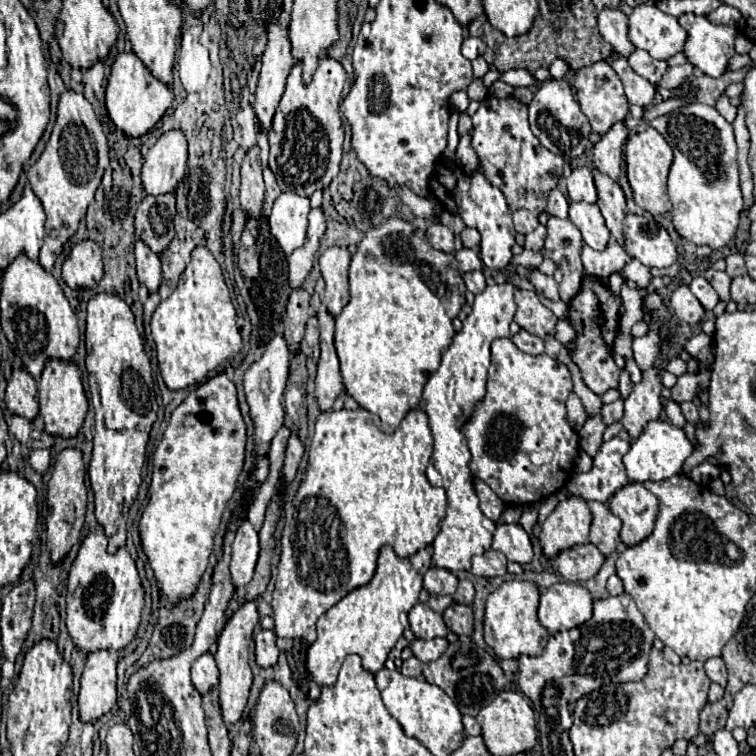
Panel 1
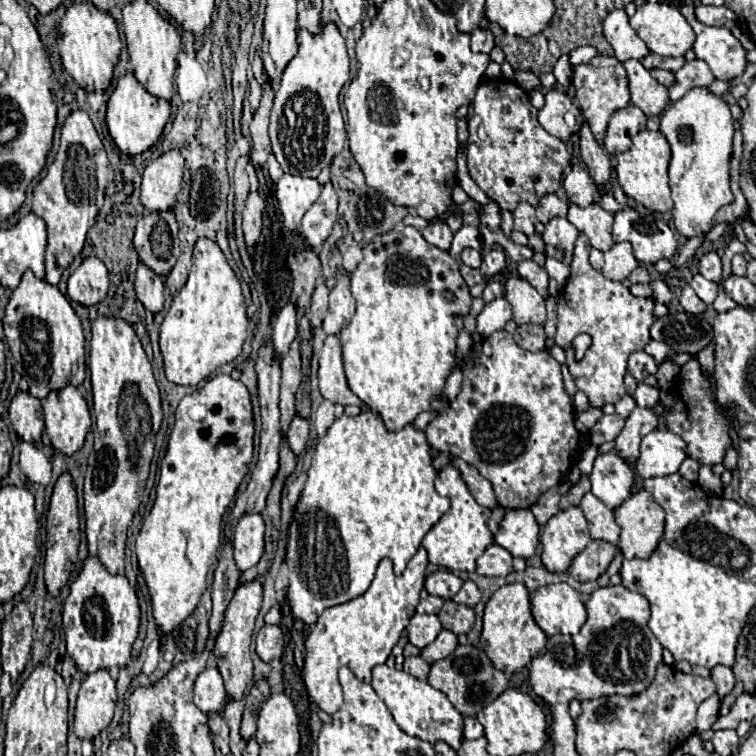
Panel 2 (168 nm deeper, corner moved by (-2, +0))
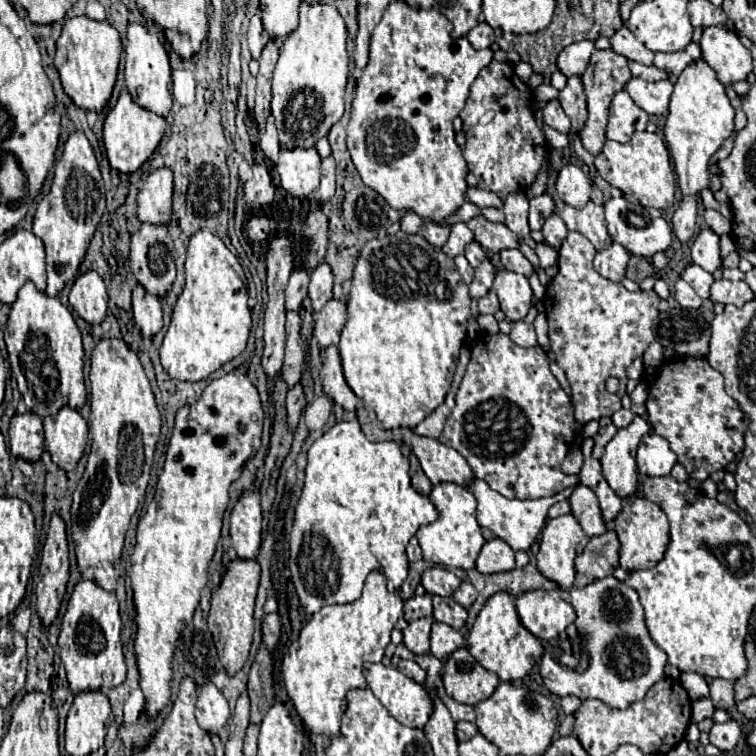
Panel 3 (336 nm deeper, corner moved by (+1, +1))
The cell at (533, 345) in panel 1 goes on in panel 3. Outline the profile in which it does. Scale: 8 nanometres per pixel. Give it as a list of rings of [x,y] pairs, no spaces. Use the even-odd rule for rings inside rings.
[[[515,321],[509,337],[519,345],[519,347],[535,347],[537,345],[537,335],[531,323],[525,321]]]

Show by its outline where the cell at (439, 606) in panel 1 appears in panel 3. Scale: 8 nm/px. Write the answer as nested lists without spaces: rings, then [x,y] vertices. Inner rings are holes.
[[[430,594],[413,595],[405,601],[405,613],[403,613],[405,621],[411,622],[421,617],[431,617],[431,615],[433,615],[433,604]]]

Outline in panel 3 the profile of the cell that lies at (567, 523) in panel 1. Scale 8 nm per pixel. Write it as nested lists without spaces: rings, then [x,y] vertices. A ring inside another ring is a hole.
[[[561,515],[557,519],[549,519],[537,553],[537,569],[559,585],[559,589],[569,591],[575,579],[575,557],[585,549],[589,537],[577,523],[577,519],[569,515]]]

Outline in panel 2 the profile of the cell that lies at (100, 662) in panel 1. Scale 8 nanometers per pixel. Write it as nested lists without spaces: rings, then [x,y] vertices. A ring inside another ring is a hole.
[[[100,668],[82,678],[78,692],[74,730],[78,738],[92,740],[112,720],[116,710],[116,682],[106,668]]]

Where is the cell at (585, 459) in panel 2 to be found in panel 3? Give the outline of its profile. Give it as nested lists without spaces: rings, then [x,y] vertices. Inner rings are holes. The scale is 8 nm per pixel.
[[[473,479],[467,489],[477,497],[479,501],[479,511],[477,511],[477,517],[479,517],[479,525],[481,527],[487,527],[491,529],[499,539],[507,541],[511,545],[513,551],[529,551],[529,547],[535,543],[537,535],[541,533],[545,521],[547,521],[547,511],[553,503],[557,501],[563,501],[569,497],[571,489],[565,489],[553,497],[543,497],[543,499],[535,499],[535,501],[521,501],[521,499],[505,499],[501,493],[493,491],[483,479]]]

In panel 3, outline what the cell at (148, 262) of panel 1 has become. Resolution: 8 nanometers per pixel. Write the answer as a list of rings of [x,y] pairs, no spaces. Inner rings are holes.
[[[139,285],[133,289],[133,319],[143,337],[153,337],[163,327],[161,299],[147,295],[147,291],[143,291]]]

